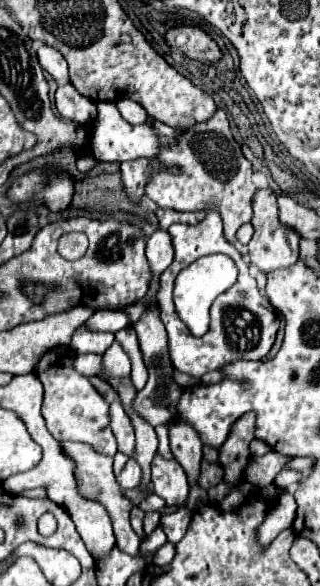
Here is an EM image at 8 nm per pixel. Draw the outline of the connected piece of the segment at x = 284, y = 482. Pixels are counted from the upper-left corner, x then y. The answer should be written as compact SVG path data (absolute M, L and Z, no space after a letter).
M284 469L284 473L278 473L274 485L278 485L278 487L286 487L286 489L288 489L288 487L298 485L300 479L302 479L302 473L298 473L298 471L294 471L294 469Z

